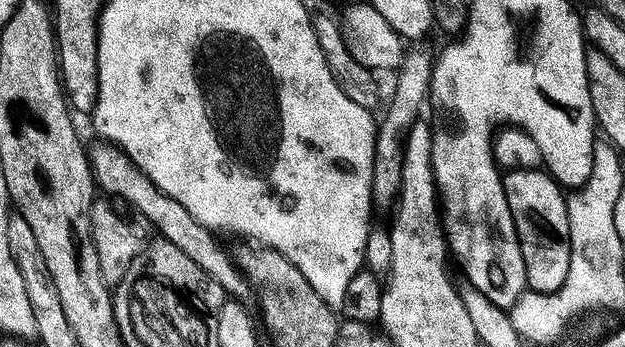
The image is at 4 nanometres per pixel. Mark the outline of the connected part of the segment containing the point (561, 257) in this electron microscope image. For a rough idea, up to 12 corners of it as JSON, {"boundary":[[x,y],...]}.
{"boundary":[[543,170],[507,172],[527,283],[569,278],[568,197]]}

